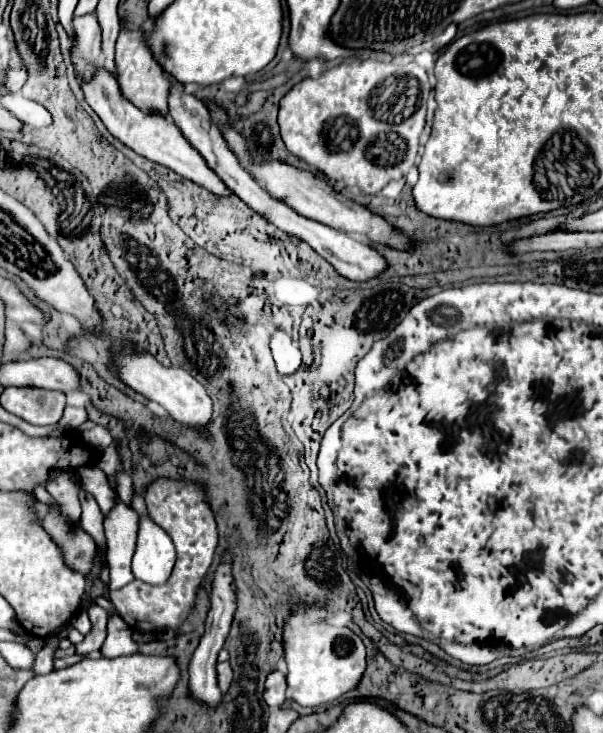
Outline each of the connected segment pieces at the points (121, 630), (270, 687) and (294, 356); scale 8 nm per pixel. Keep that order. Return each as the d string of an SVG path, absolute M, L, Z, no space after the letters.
M113 612L109 616L107 638L105 638L103 646L99 648L99 652L103 658L115 658L115 656L137 652L137 644L129 638L129 626L117 612Z
M275 670L273 674L269 674L267 680L265 680L265 694L263 694L265 702L271 708L279 708L285 702L285 696L287 696L285 688L287 688L285 674L281 670Z
M275 330L271 336L271 350L277 364L277 370L281 376L291 376L301 366L301 352L293 344L291 336L287 336L283 330Z

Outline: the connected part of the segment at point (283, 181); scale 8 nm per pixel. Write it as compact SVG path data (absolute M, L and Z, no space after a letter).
M209 102L207 106L209 106L209 110L213 112L215 122L217 122L219 128L223 130L223 136L225 136L229 148L237 154L239 162L249 170L249 174L255 176L255 180L263 182L265 190L267 190L271 196L281 198L281 200L283 200L287 206L291 206L297 214L301 214L301 216L305 216L305 218L309 218L309 220L321 222L321 224L325 224L325 226L329 226L329 228L345 230L347 234L361 234L361 236L367 236L369 242L385 244L385 246L389 246L389 248L393 248L393 250L409 252L409 250L415 248L413 240L411 240L409 236L401 234L401 232L399 232L395 226L391 226L383 216L373 214L369 208L365 208L365 206L361 206L361 204L357 204L357 202L345 198L343 194L335 192L323 178L317 178L315 174L311 174L311 172L307 172L307 170L293 168L293 166L289 166L289 164L285 164L285 162L279 162L279 160L273 160L273 162L257 162L257 164L255 164L255 160L253 160L253 158L249 156L249 152L247 152L245 140L243 140L237 132L233 132L231 126L227 126L227 114L225 114L219 106L215 106L215 104L211 104L211 102Z

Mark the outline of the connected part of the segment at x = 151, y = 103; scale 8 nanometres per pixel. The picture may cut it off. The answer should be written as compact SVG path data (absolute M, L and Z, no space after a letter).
M121 30L117 38L117 46L115 46L115 78L119 82L121 94L137 108L149 114L163 114L163 116L169 114L167 98L171 92L171 82L165 78L165 74L153 60L153 54L149 52L139 32L131 34L129 30Z

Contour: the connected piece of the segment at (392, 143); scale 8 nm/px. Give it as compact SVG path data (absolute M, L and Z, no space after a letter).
M355 60L351 64L339 64L321 74L317 80L303 80L289 90L279 106L281 138L287 150L307 164L314 166L329 180L343 182L345 186L357 186L363 194L377 194L391 180L407 176L415 162L419 138L425 128L425 112L431 84L427 72L415 62L379 62L379 60Z

